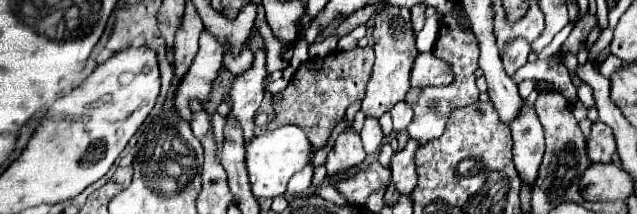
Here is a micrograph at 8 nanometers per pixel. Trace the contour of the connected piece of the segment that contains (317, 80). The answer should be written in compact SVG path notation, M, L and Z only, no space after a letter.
M369 45L357 47L353 51L335 51L325 59L307 61L297 69L293 79L289 81L289 87L283 91L283 97L275 99L273 103L275 117L269 123L269 129L281 127L285 123L297 125L305 129L309 143L315 149L321 149L327 143L333 127L345 117L347 107L365 97L371 67L373 67L373 49Z

